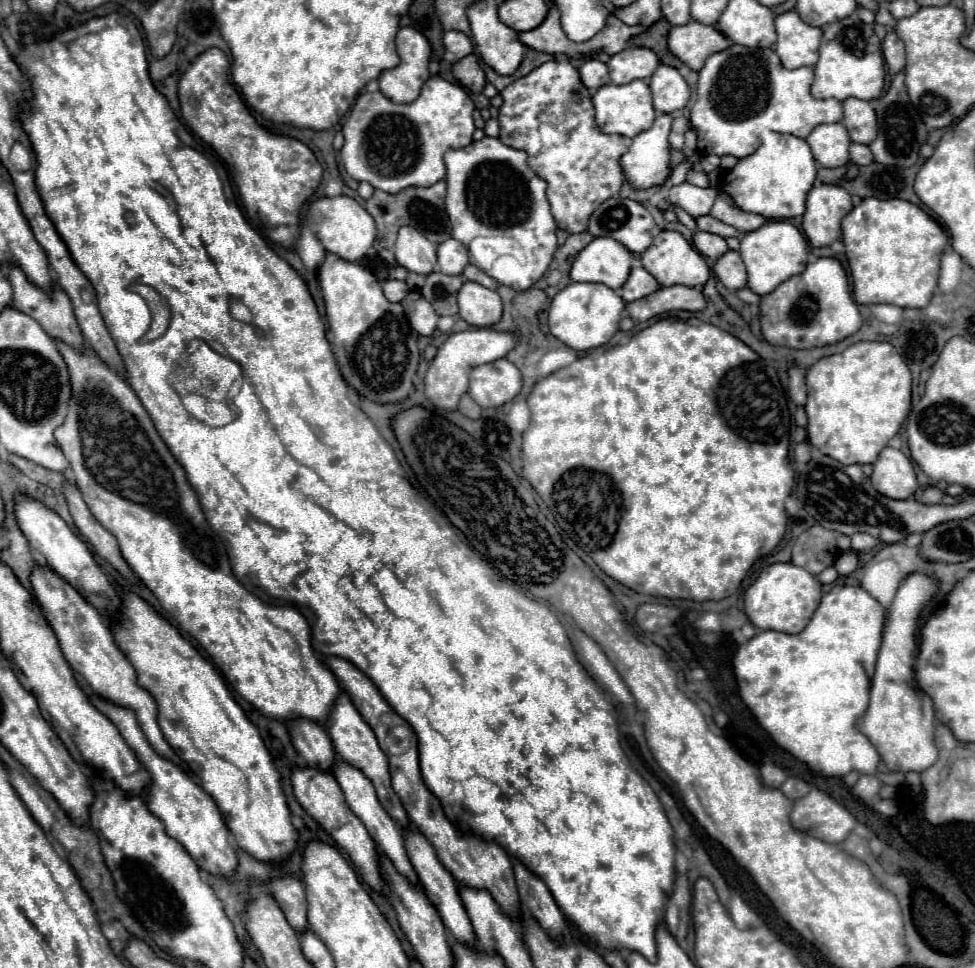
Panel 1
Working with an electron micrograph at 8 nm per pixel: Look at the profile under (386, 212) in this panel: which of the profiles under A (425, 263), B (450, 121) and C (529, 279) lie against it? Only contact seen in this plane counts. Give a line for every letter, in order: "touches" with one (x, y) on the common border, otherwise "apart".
A: touches (418, 231)
B: touches (407, 187)
C: touches (446, 210)

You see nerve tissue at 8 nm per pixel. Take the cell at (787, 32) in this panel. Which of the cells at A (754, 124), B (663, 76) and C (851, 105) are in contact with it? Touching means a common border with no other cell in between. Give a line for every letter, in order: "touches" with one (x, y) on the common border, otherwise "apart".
A: touches (787, 67)
B: apart
C: apart

